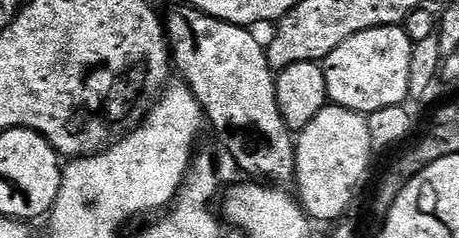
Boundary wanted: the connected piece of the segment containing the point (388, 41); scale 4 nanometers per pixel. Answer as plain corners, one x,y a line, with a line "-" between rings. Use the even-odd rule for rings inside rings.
402,25
380,26
372,30
360,31
350,39
344,40
324,60
322,70
326,80
326,96
333,104
351,109
363,115
380,111
384,107
406,105
410,97
408,71
412,68
412,51
414,42
410,41

